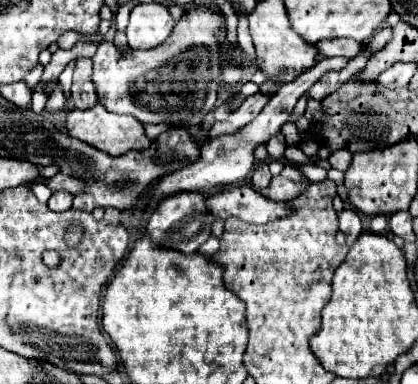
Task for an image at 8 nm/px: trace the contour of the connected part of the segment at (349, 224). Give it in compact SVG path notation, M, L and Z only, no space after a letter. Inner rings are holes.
M355 210L339 212L339 226L341 226L341 232L347 236L347 244L349 246L361 234L361 218L359 218L359 214Z

